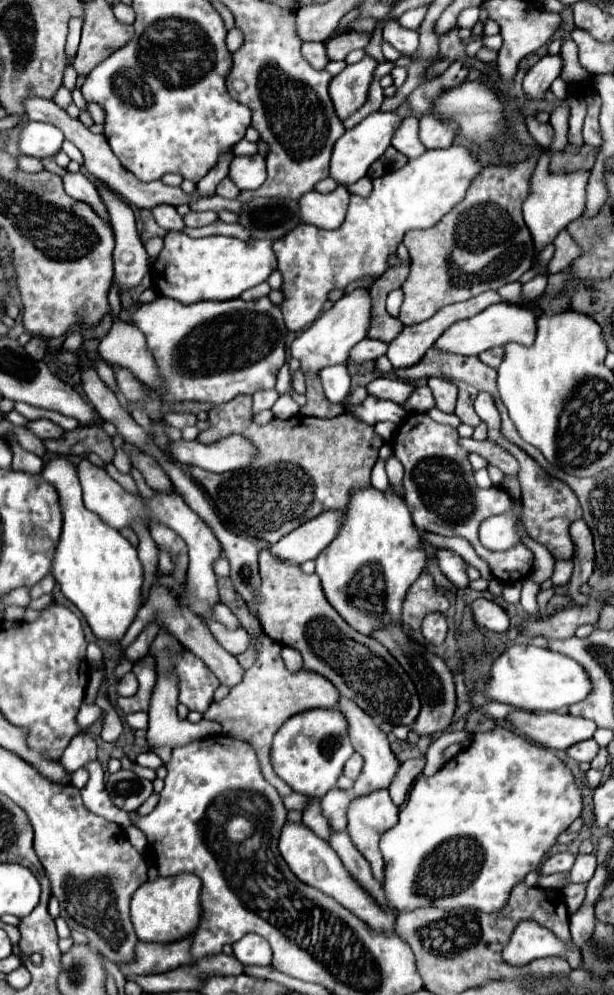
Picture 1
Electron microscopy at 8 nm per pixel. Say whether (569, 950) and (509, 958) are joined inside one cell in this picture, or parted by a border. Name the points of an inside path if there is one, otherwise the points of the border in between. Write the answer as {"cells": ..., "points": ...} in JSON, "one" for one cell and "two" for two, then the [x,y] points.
{"cells":"one","points":[[519,955]]}

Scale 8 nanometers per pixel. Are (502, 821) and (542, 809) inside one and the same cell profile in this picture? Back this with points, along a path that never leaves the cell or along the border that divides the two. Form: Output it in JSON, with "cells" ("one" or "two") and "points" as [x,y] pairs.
{"cells":"one","points":[[518,805]]}

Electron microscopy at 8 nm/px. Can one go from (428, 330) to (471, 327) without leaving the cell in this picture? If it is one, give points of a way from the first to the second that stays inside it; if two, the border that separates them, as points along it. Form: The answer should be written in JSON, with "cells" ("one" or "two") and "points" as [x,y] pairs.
{"cells":"two","points":[[431,349],[432,344],[454,322],[459,322],[464,318],[471,318],[474,314],[479,314],[482,310],[488,308],[488,306],[503,301]]}

